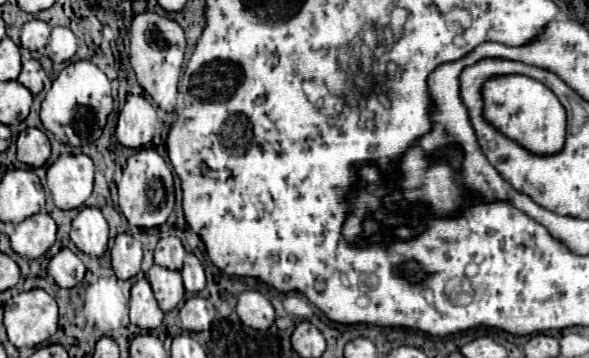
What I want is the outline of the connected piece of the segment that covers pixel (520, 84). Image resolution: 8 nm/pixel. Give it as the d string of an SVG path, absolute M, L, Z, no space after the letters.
M511 74L491 78L483 86L483 98L485 98L485 118L505 136L513 138L531 152L543 150L545 146L543 134L565 132L565 108L557 98L553 98L553 92L545 84L529 76Z

